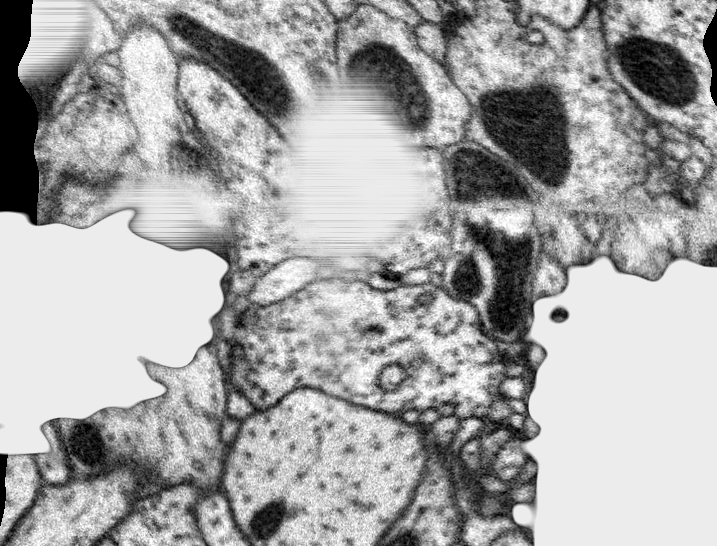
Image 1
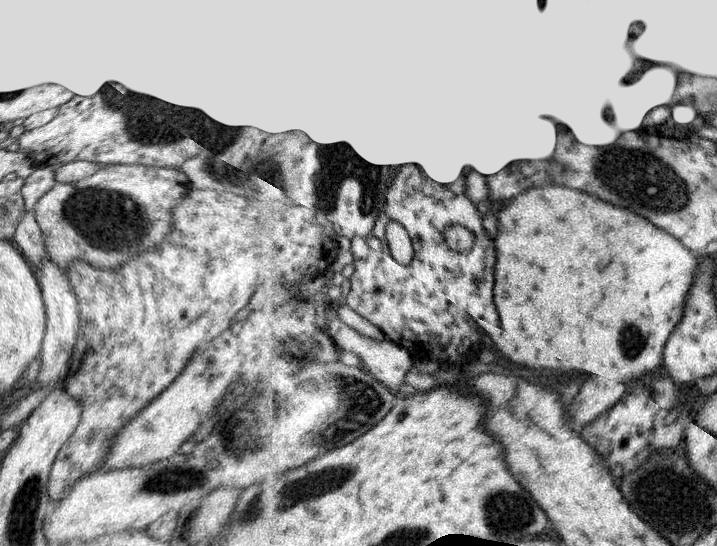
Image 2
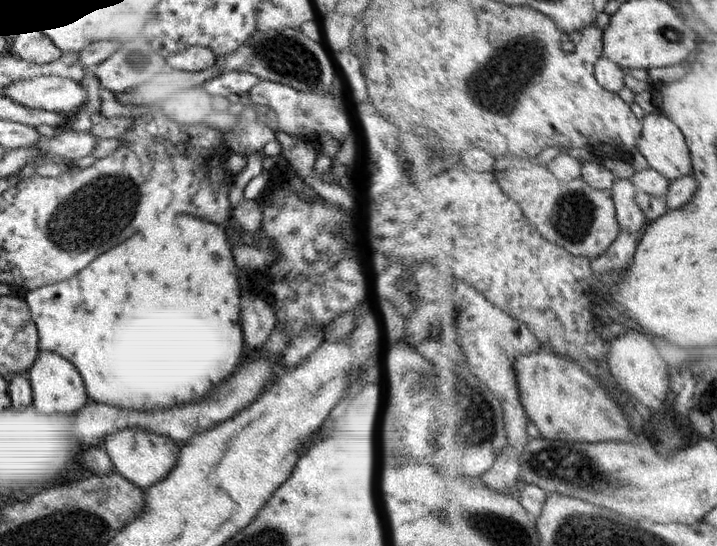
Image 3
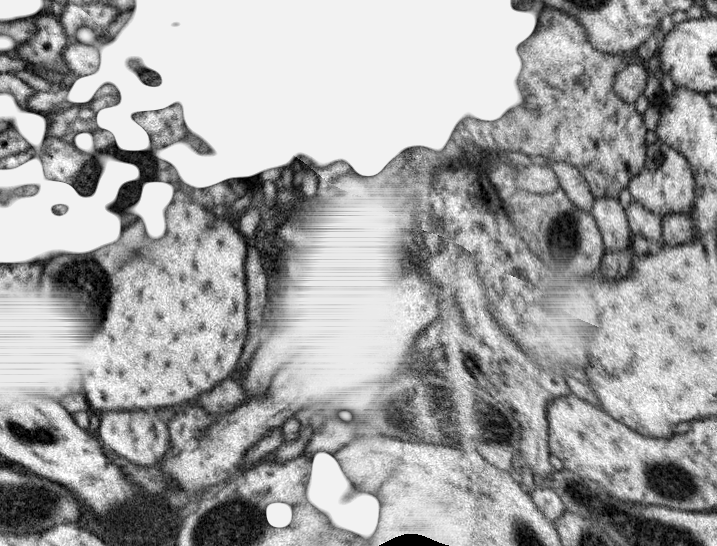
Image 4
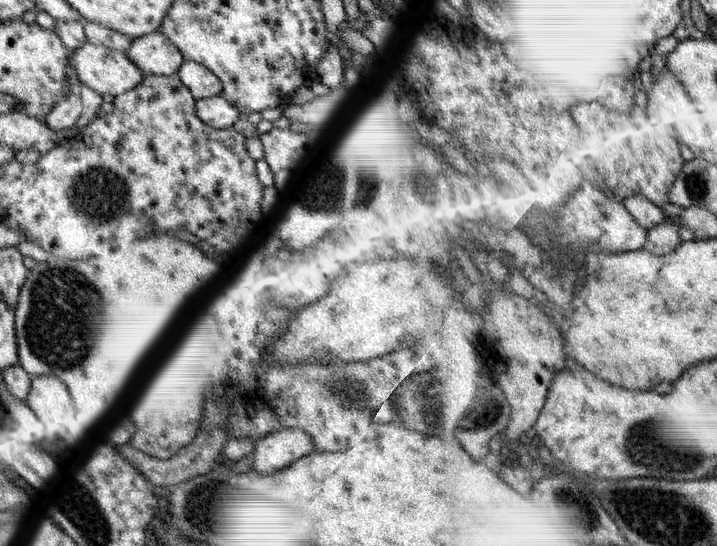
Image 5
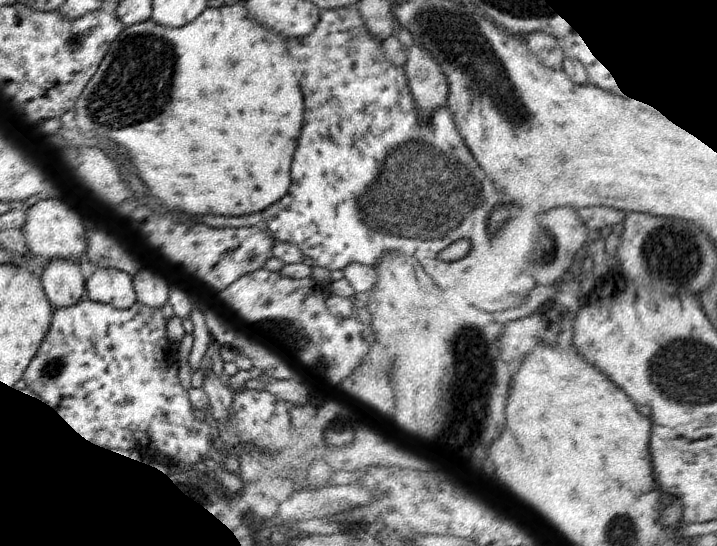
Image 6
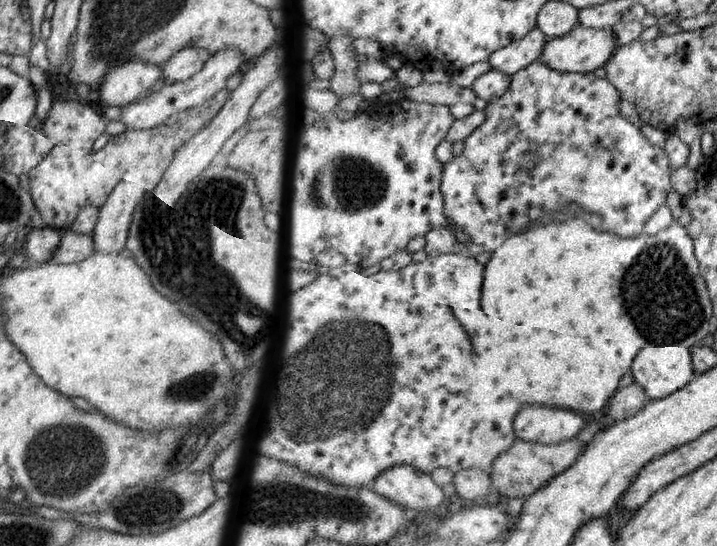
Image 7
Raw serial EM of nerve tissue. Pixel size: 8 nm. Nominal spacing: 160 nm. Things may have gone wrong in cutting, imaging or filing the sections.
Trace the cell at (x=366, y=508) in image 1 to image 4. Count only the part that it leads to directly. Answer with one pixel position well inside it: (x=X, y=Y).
(x=153, y=320)

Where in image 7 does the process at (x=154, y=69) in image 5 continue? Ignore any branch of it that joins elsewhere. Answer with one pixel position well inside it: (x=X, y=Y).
(x=556, y=19)

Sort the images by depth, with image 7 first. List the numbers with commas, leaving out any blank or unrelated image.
7, 6, 5, 4, 3, 2, 1

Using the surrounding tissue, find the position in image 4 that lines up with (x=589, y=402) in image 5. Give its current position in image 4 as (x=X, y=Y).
(x=607, y=437)

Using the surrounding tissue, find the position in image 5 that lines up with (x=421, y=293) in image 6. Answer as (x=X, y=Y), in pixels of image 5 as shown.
(x=405, y=319)

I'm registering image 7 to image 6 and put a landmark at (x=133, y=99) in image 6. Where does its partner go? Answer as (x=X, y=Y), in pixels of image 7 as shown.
(x=654, y=278)

